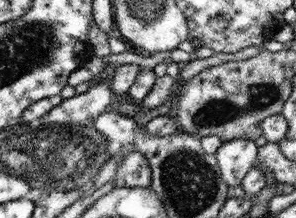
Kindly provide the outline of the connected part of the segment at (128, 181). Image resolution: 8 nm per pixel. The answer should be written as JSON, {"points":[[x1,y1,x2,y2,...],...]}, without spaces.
{"points":[[136,151,127,153,115,167,114,187,147,188,150,184,150,167,147,160]]}

